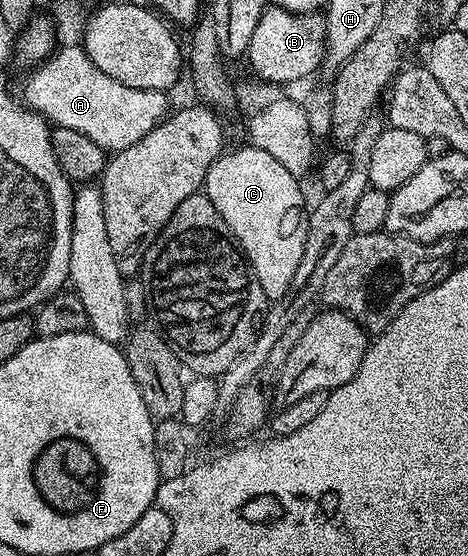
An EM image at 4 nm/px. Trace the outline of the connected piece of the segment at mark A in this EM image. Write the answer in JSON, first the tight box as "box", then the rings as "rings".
{"box":[23,43,169,154],"rings":[[[79,43],[57,47],[47,60],[33,68],[36,69],[24,80],[23,103],[44,117],[49,125],[86,134],[90,142],[98,142],[108,154],[134,146],[134,142],[165,119],[169,111],[169,97],[165,93],[122,86],[122,82],[110,78],[110,74],[102,74],[102,70],[90,62]]]}

